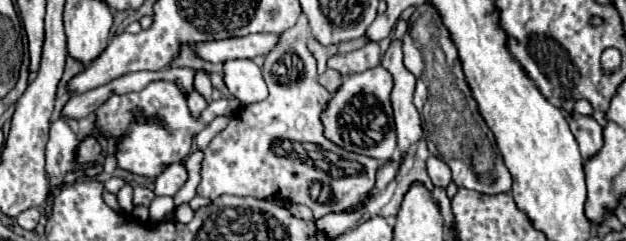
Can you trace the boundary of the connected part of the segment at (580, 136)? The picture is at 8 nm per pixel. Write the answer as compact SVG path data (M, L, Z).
M571 112L567 116L567 122L571 122L569 128L579 144L583 160L589 160L589 156L595 156L603 144L601 126L591 116L581 116L577 112Z

